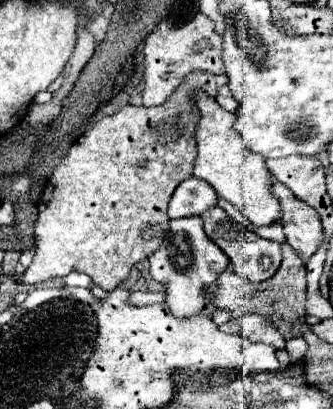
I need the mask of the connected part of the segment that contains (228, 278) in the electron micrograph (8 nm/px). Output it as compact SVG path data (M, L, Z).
M282 243L282 253L284 253L282 269L278 269L278 273L270 281L264 281L262 285L254 285L238 277L234 271L228 269L222 271L216 279L216 293L212 303L220 309L228 309L232 313L232 321L240 319L246 313L260 313L260 315L268 315L284 337L294 335L292 321L304 317L304 303L307 296L306 265L288 243Z

